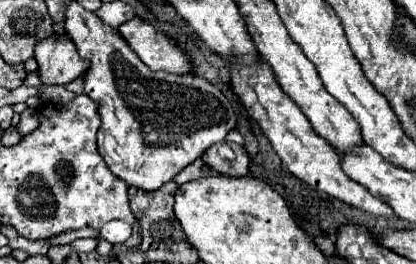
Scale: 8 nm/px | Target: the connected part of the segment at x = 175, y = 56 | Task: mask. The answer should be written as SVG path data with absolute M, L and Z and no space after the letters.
M139 17L129 19L119 27L119 33L129 43L133 53L153 71L169 73L191 73L193 67L183 51L153 25L141 21Z

